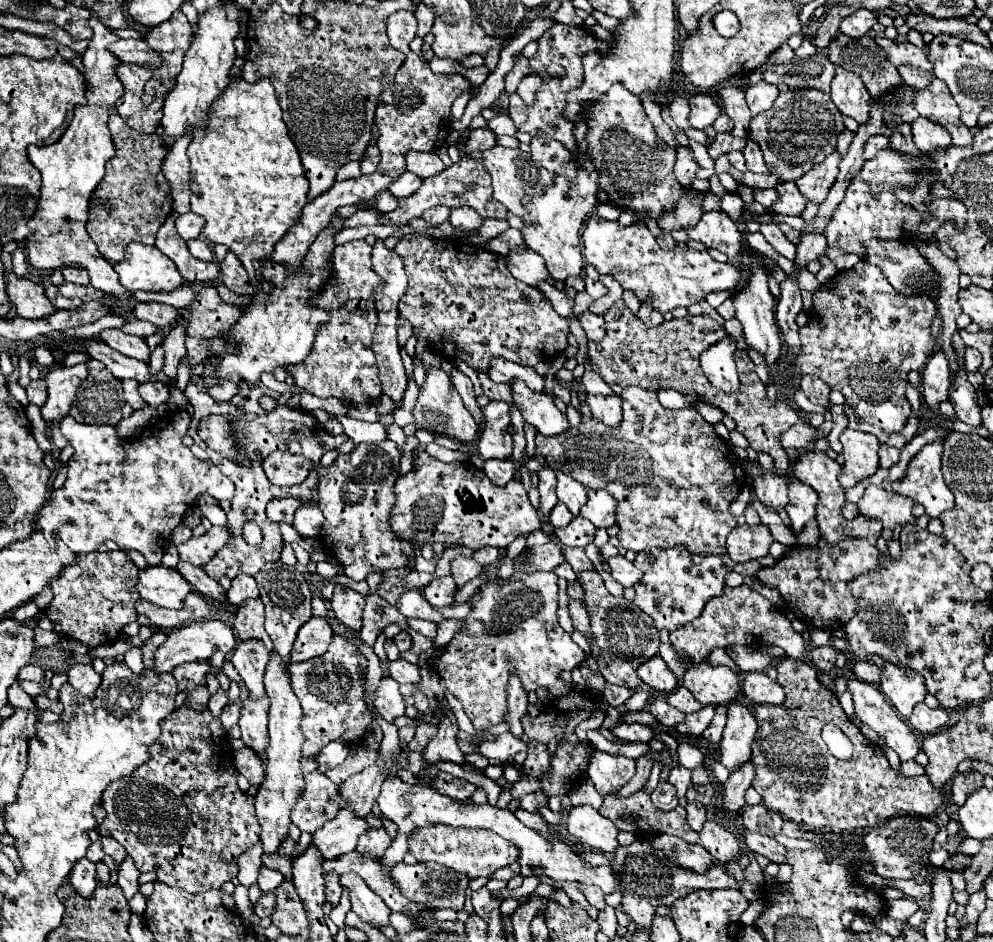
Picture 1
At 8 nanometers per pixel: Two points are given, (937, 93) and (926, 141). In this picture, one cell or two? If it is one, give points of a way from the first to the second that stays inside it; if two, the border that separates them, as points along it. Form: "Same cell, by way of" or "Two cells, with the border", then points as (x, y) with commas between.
Two cells, with the border (920, 117), (925, 117), (933, 122), (942, 124), (942, 127), (949, 131), (953, 144)

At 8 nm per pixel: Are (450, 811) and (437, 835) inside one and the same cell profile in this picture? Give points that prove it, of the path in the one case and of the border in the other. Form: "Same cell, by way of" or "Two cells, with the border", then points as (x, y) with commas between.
Two cells, with the border (408, 853), (407, 840), (409, 834), (416, 827), (431, 827), (437, 824), (449, 825), (450, 827), (486, 828), (514, 844), (519, 849), (519, 853)

